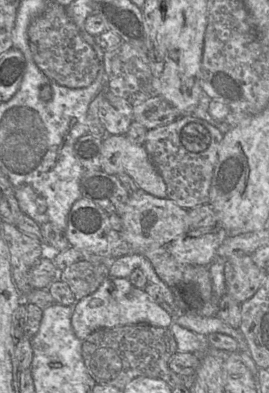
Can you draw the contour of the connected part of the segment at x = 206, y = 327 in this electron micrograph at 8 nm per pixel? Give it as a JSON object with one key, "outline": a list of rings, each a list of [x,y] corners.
{"outline":[[[183,314],[175,322],[199,336],[208,336],[211,333],[229,335],[237,340],[239,351],[248,352],[247,342],[239,328],[231,327],[217,316],[204,317],[198,314]]]}

